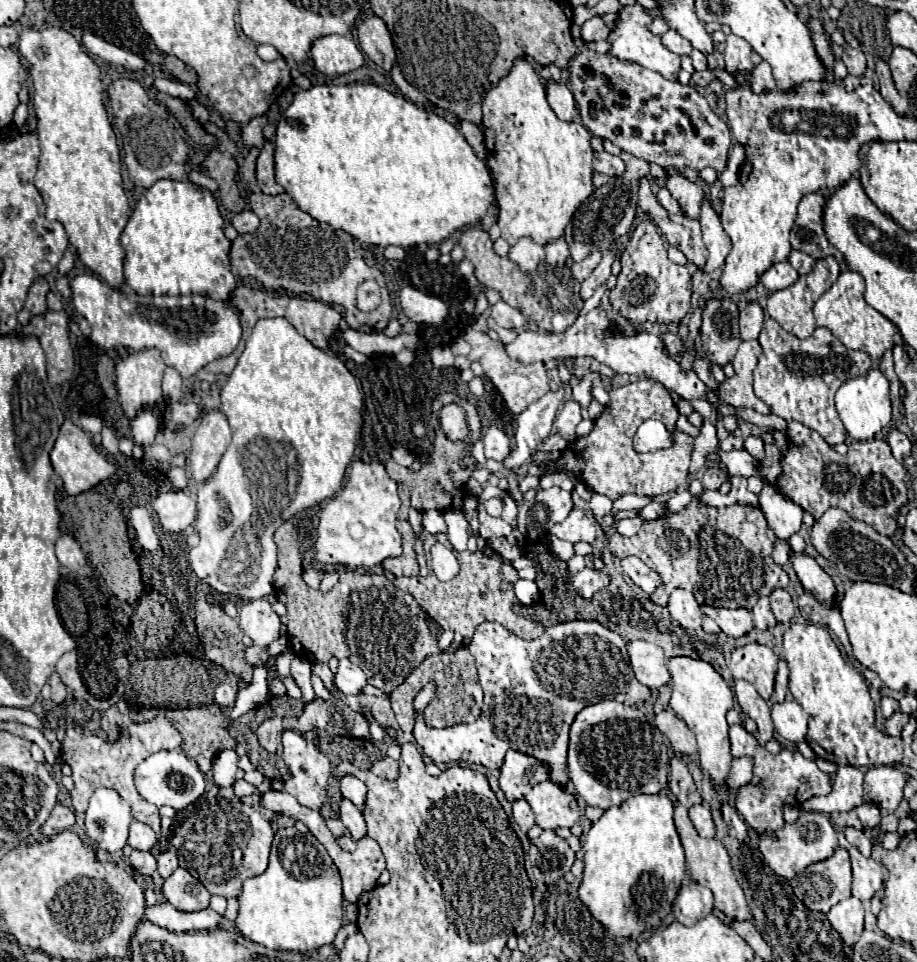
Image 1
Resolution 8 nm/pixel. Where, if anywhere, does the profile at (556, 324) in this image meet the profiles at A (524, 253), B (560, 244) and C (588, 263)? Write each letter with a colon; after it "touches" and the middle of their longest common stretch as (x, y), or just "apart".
A: touches (523, 268)
B: touches (555, 265)
C: touches (573, 275)

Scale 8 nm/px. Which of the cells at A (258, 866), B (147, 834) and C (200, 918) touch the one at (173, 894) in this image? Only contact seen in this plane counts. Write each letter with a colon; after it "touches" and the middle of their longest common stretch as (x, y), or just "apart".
A: touches (197, 879)
B: apart
C: touches (185, 911)

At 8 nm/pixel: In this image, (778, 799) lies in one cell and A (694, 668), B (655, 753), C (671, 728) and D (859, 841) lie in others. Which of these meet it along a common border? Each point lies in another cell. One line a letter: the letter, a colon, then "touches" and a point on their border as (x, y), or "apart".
A: touches (729, 741)
B: apart
C: apart
D: apart

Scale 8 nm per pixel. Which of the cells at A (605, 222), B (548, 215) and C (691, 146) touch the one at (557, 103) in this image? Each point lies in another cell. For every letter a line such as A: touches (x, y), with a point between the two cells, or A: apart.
A: apart
B: touches (554, 111)
C: touches (574, 100)

